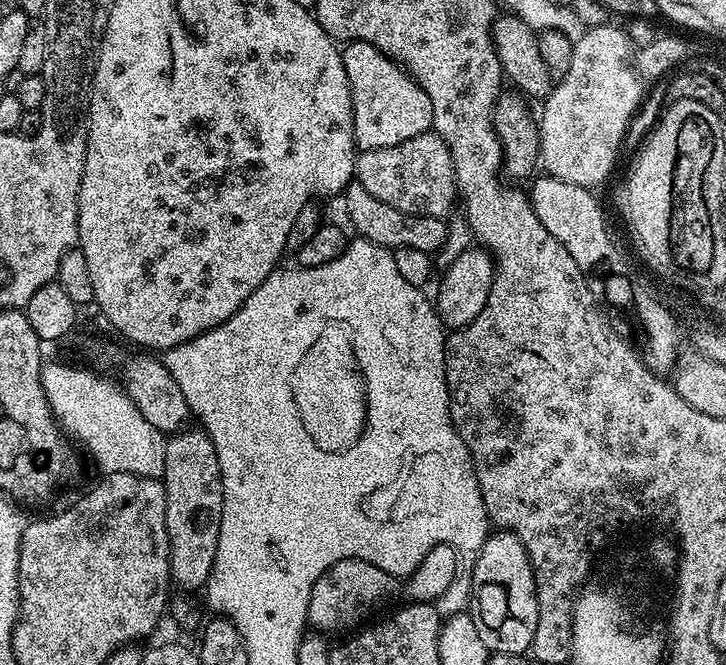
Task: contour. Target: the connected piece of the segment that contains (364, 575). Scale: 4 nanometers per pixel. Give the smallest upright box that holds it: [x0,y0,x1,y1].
[307,560,394,634]

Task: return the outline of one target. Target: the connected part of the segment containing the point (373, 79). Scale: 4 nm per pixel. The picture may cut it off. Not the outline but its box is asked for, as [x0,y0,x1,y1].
[342,40,432,152]

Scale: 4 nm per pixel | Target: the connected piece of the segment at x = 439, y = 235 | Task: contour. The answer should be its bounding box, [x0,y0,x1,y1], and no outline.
[343,183,448,254]

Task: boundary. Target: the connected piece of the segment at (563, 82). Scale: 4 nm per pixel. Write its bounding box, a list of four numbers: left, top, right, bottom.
[538,23,642,189]

